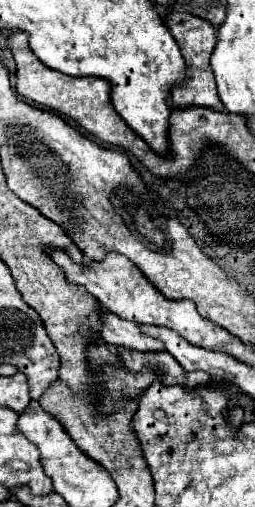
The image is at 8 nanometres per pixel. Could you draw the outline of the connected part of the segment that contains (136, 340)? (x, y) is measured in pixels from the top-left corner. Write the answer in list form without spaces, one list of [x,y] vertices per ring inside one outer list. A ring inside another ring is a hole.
[[[104,309],[104,325],[100,327],[100,335],[104,343],[116,345],[116,347],[128,347],[136,351],[164,351],[164,343],[158,343],[158,339],[152,339],[140,331],[140,325],[132,321],[124,321],[118,315],[108,313]]]

